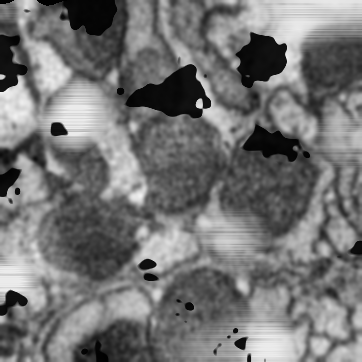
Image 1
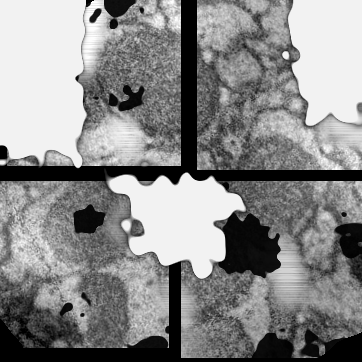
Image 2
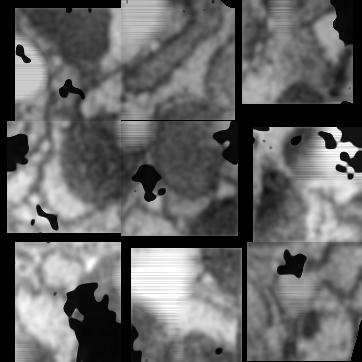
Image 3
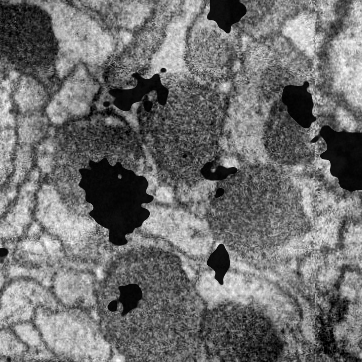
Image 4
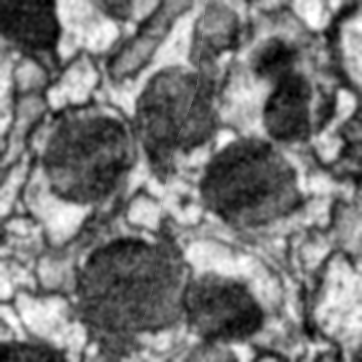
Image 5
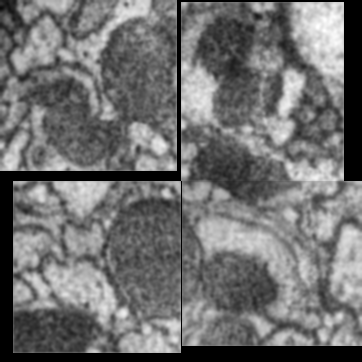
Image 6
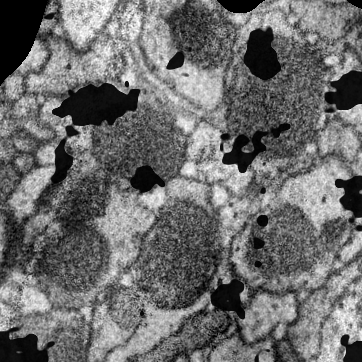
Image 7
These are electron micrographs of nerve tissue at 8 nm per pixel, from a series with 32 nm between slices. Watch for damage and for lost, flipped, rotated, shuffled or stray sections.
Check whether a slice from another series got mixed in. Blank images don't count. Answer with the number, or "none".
none

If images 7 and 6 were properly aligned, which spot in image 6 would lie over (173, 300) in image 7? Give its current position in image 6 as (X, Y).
(132, 29)

